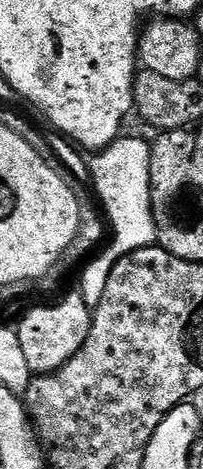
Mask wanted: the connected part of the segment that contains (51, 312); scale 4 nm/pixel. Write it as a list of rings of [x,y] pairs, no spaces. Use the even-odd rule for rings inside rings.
[[[68,295],[49,307],[36,307],[28,311],[16,331],[18,341],[22,345],[22,354],[26,356],[26,365],[36,375],[48,375],[57,371],[86,341],[92,324],[93,308],[80,295]]]

